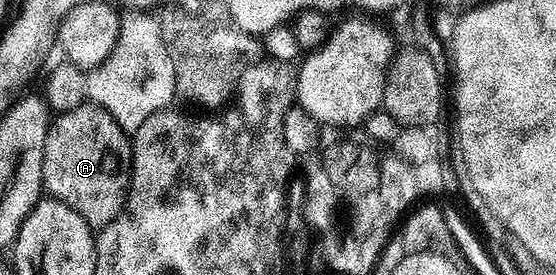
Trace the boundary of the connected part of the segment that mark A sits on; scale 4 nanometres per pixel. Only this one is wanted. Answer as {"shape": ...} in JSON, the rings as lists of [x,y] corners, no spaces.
{"shape":[[[90,102],[82,104],[75,110],[58,113],[47,127],[43,151],[43,187],[54,199],[81,214],[90,228],[98,230],[117,218],[127,200],[127,188],[131,184],[132,155],[132,141],[124,135],[123,128],[109,112]]]}

